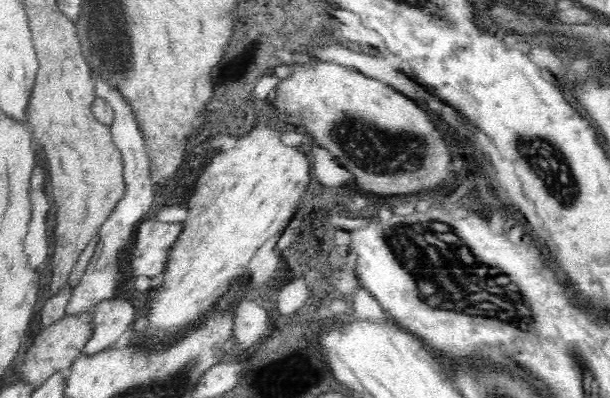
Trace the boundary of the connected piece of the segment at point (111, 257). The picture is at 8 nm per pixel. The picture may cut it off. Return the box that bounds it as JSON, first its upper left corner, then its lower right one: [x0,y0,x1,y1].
[65,71,154,316]

